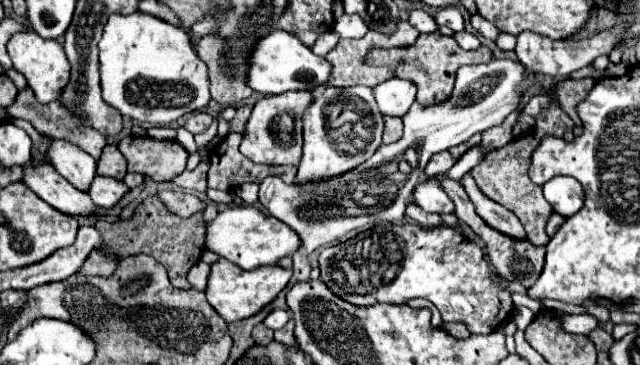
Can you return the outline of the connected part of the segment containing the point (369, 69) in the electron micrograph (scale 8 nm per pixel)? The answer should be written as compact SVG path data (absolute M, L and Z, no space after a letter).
M399 21L397 31L393 35L385 35L385 33L377 33L377 31L367 31L367 35L361 37L361 39L341 39L337 43L337 47L331 49L327 53L327 57L325 57L333 65L333 73L329 75L327 85L331 85L331 87L353 87L353 85L375 87L375 85L387 81L387 79L395 77L391 67L373 67L373 65L367 65L365 57L367 57L369 49L375 49L375 47L379 47L379 49L385 49L385 47L387 49L389 47L409 47L409 45L413 45L417 41L417 37L419 37L419 31L415 27L411 27L407 21Z

